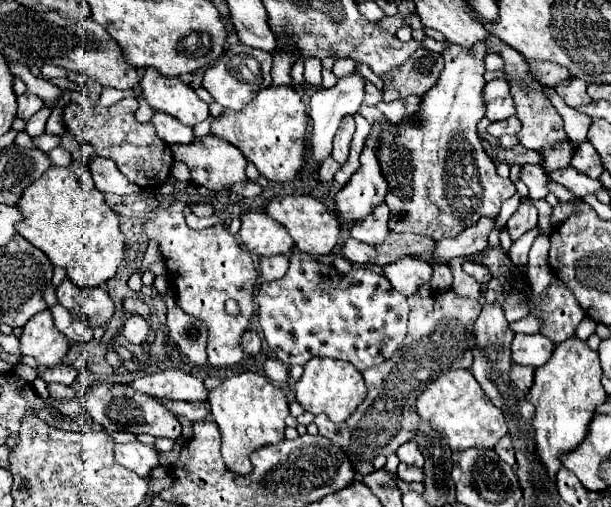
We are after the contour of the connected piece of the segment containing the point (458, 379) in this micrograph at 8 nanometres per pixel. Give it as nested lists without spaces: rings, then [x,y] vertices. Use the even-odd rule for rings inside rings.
[[[450,370],[418,396],[416,400],[418,414],[430,422],[436,432],[440,432],[452,450],[462,448],[494,448],[496,442],[508,434],[506,416],[500,408],[490,404],[490,398],[484,394],[478,380],[470,370]]]

